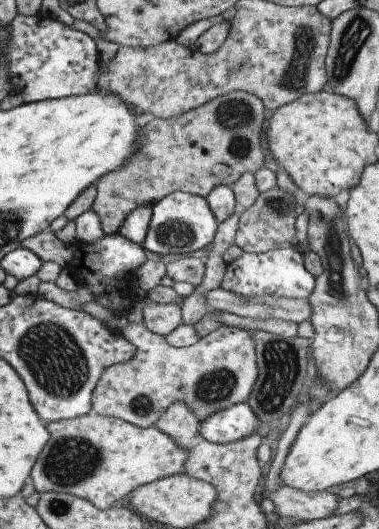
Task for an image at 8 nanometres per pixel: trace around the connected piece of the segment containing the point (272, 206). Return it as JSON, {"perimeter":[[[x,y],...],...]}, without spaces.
{"perimeter":[[[275,186],[259,193],[254,203],[247,209],[240,210],[238,225],[236,225],[234,244],[242,252],[258,254],[278,248],[295,247],[296,233],[294,233],[295,212],[298,205],[294,194],[283,191]]]}

